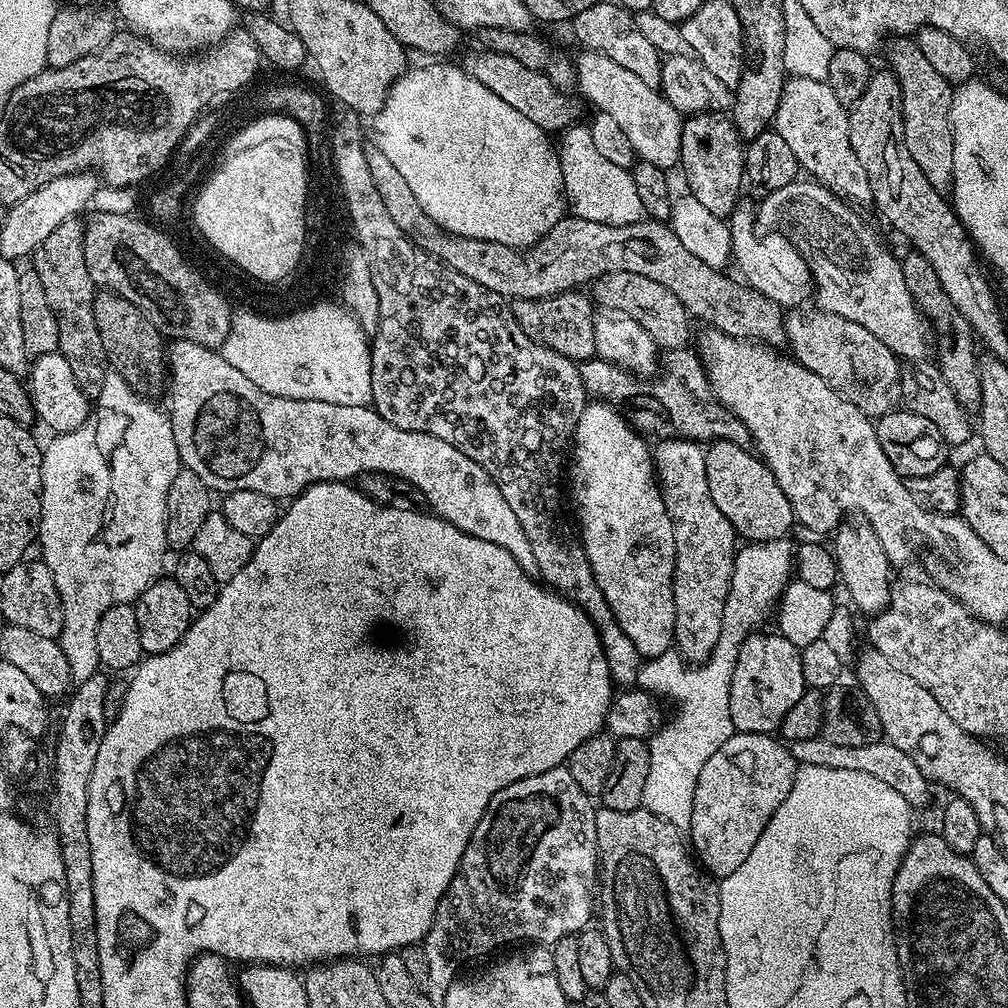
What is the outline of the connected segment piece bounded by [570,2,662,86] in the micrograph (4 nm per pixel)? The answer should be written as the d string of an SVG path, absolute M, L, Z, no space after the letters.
M598 2L594 6L582 10L582 14L578 14L570 21L570 28L576 35L577 42L581 44L579 47L593 52L603 52L614 62L624 66L626 70L632 71L638 78L648 76L648 84L651 86L659 85L661 83L662 53L651 44L646 38L646 34L638 31L633 13L619 3L616 4Z

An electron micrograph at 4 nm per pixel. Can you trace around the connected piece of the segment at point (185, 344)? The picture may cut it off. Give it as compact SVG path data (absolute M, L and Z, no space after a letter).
M177 340L171 345L166 364L170 369L170 384L172 380L170 419L180 463L194 470L209 490L220 491L220 494L234 490L258 490L273 498L295 498L311 484L352 482L365 472L384 472L416 487L423 503L429 504L432 507L429 509L441 520L453 524L468 536L502 546L502 550L518 562L523 572L536 572L534 550L530 550L530 538L526 538L526 530L522 530L518 514L510 508L510 502L492 475L478 466L478 462L466 458L462 450L450 446L450 442L442 442L442 438L434 438L428 432L398 430L398 426L390 426L386 418L366 404L342 406L321 400L292 400L288 396L261 392L250 378L246 378L246 374L242 374L242 370L230 366L219 351L203 348L189 340Z

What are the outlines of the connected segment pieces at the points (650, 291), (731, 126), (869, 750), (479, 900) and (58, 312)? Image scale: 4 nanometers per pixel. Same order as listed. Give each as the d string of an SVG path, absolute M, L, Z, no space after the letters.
M611 272L595 281L590 292L599 307L601 304L604 308L613 308L614 311L629 316L637 324L635 327L641 333L649 335L661 349L689 347L688 339L692 336L692 320L688 317L689 305L682 303L666 286L654 282L654 278L629 272Z
M692 114L683 123L683 139L708 140L704 148L685 147L682 152L682 167L684 176L688 179L687 190L690 196L702 202L710 213L721 218L731 217L736 211L740 200L740 187L744 184L744 152L736 142L741 139L736 125L726 115Z
M823 738L802 740L797 743L796 756L803 764L826 765L836 769L862 770L863 773L885 780L892 789L898 790L914 808L926 805L930 800L930 782L921 768L914 762L911 753L904 752L890 742L863 744L860 747L838 746Z
M567 766L551 768L545 772L522 778L518 782L498 790L498 794L494 794L490 798L488 808L482 814L482 818L462 854L460 867L452 875L448 890L440 899L439 906L436 907L436 914L432 917L432 927L429 928L428 935L422 941L426 950L426 958L430 961L430 985L433 989L437 988L440 994L447 993L457 979L456 971L467 960L476 960L479 956L488 956L491 952L506 947L507 944L516 944L519 940L541 940L545 946L551 946L564 936L579 933L589 927L590 921L588 919L592 916L592 891L596 888L596 852L598 853L596 842L597 809L592 808L592 804L594 804L593 797L587 796L582 790L582 786L578 786L578 782L574 782L574 777L570 775Z
M69 218L55 226L35 250L34 271L42 282L42 291L46 293L46 306L50 306L50 314L56 319L58 351L71 366L77 384L85 390L91 390L106 375L106 369L103 368L106 357L102 350L102 338L94 322L94 285L90 270L86 270L84 225L83 219Z

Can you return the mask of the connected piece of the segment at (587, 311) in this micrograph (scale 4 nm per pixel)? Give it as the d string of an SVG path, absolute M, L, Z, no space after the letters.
M561 294L547 300L517 300L511 305L518 326L533 340L566 358L591 360L596 352L596 328L592 325L592 308L594 304L587 295L580 296L572 304L572 296Z

